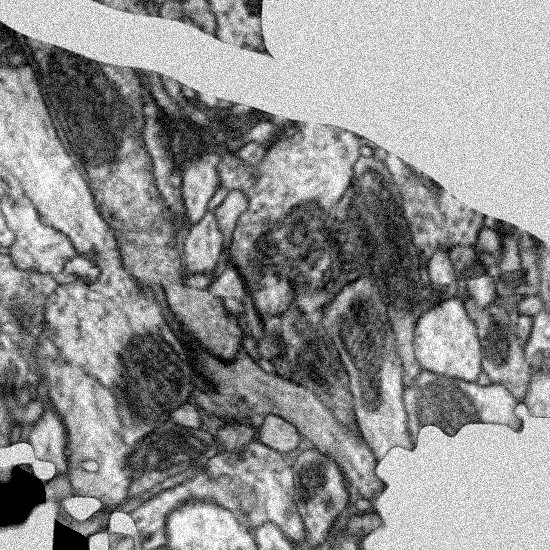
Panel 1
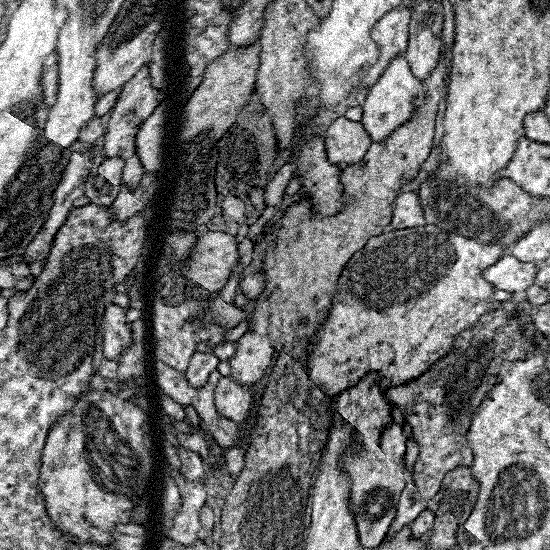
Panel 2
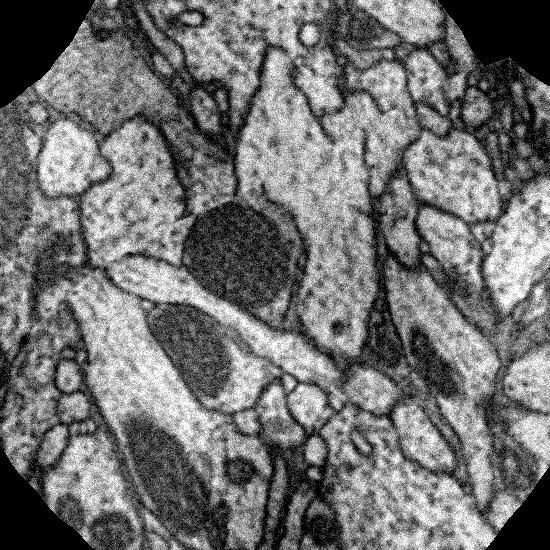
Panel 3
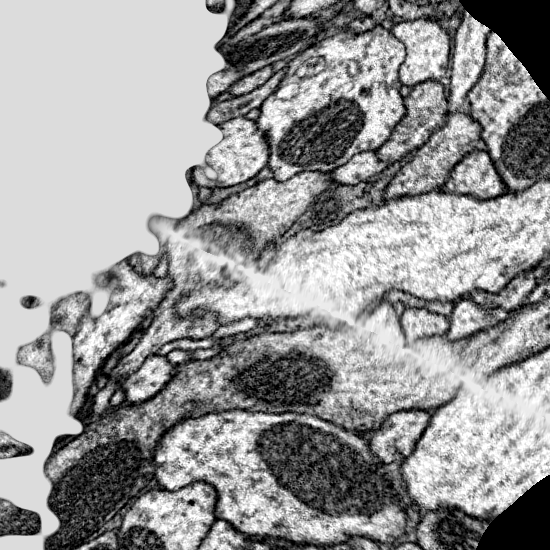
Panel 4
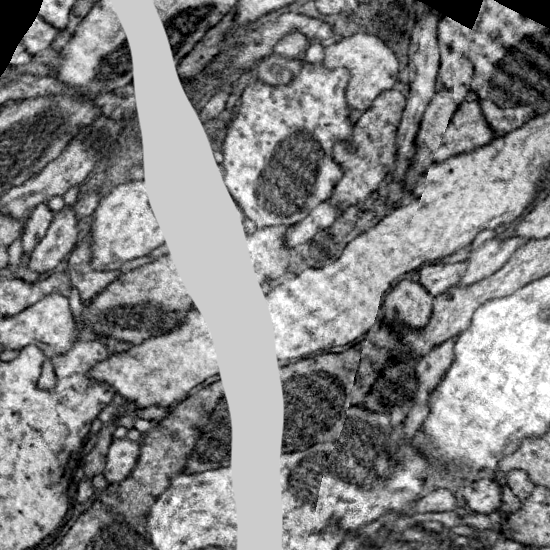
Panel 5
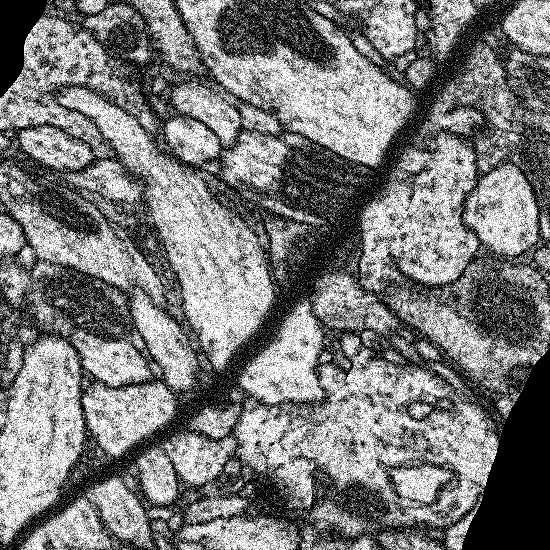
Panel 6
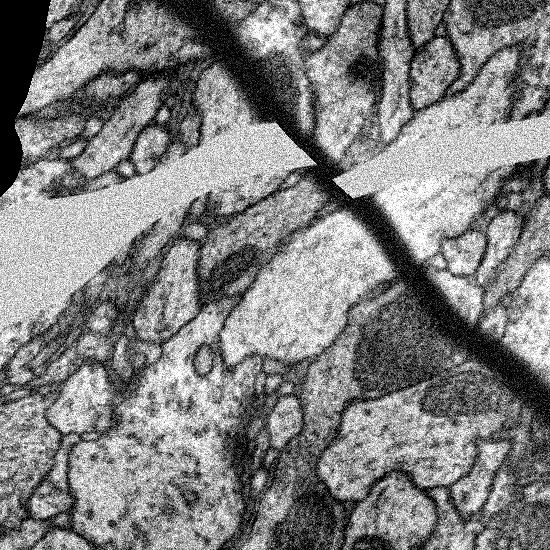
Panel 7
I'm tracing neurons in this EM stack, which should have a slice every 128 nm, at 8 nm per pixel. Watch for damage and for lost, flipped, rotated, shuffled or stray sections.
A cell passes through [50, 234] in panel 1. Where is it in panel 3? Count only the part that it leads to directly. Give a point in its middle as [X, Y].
[68, 163]

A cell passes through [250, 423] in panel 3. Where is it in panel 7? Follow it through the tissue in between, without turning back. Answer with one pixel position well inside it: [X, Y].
[492, 327]

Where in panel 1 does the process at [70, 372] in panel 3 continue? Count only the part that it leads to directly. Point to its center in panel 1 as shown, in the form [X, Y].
[44, 452]

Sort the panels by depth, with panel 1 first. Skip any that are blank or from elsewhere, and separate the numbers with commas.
1, 2, 4, 5, 7, 6, 3

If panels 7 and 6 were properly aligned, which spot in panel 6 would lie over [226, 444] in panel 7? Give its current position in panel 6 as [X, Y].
[376, 360]

